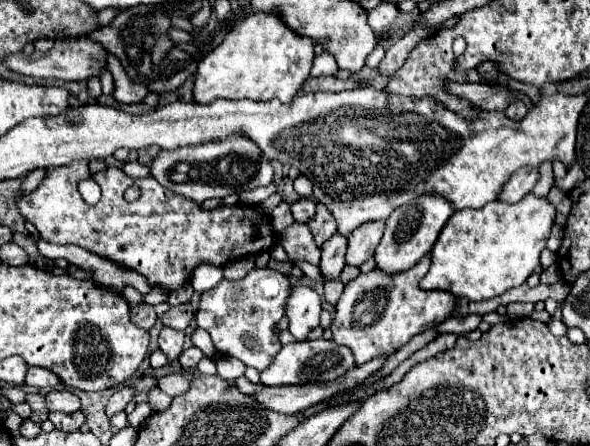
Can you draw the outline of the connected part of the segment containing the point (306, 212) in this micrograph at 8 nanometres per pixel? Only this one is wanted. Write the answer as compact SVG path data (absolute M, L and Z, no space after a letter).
M299 199L297 203L291 203L291 211L293 211L295 221L307 223L307 219L315 217L317 207L315 207L315 201L311 201L311 199Z

